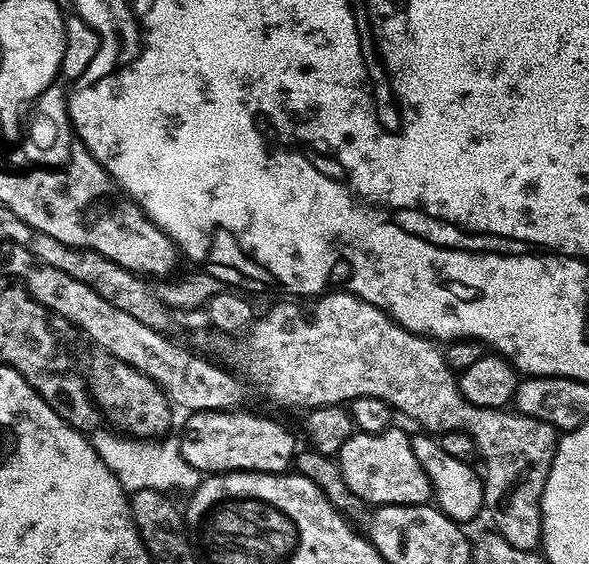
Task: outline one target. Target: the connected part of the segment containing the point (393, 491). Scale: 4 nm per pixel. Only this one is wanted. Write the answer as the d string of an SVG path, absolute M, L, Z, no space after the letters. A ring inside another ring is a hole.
M394 425L383 433L363 433L354 430L343 449L336 453L336 461L343 473L343 481L351 488L351 493L374 508L387 505L425 505L433 499L433 486L423 473L423 465L415 457L412 438L404 435Z

